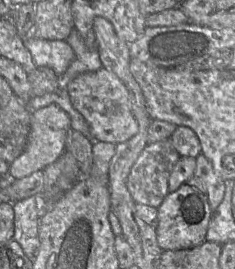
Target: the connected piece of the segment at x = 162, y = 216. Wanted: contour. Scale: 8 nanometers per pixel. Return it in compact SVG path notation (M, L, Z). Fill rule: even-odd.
M193 177L187 180L176 191L169 193L157 210L157 242L163 251L190 249L206 241L213 211L208 201L207 190L200 179Z

